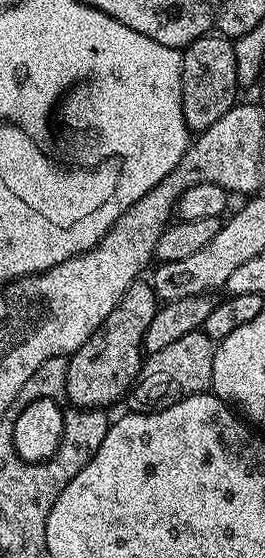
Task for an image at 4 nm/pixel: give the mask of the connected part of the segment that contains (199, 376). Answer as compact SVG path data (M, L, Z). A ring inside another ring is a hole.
M194 330L189 332L189 336L181 336L181 340L173 340L173 344L161 348L161 352L147 354L137 380L127 393L126 409L137 414L152 414L153 411L164 410L183 398L210 391L215 347L216 343L211 341L208 334Z

